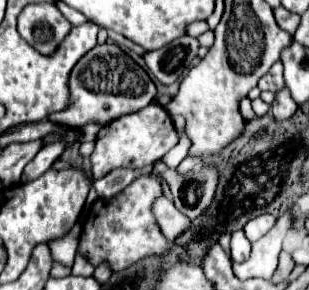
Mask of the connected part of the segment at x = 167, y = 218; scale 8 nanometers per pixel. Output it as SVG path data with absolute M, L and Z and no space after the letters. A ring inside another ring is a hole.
M159 196L159 198L153 202L153 208L151 208L151 210L153 210L153 216L155 216L155 220L157 220L157 226L161 228L163 236L165 236L169 242L175 240L175 236L179 236L179 232L183 232L183 230L187 228L187 224L191 224L189 218L175 208L173 200L169 200L169 198L165 198L165 196Z

